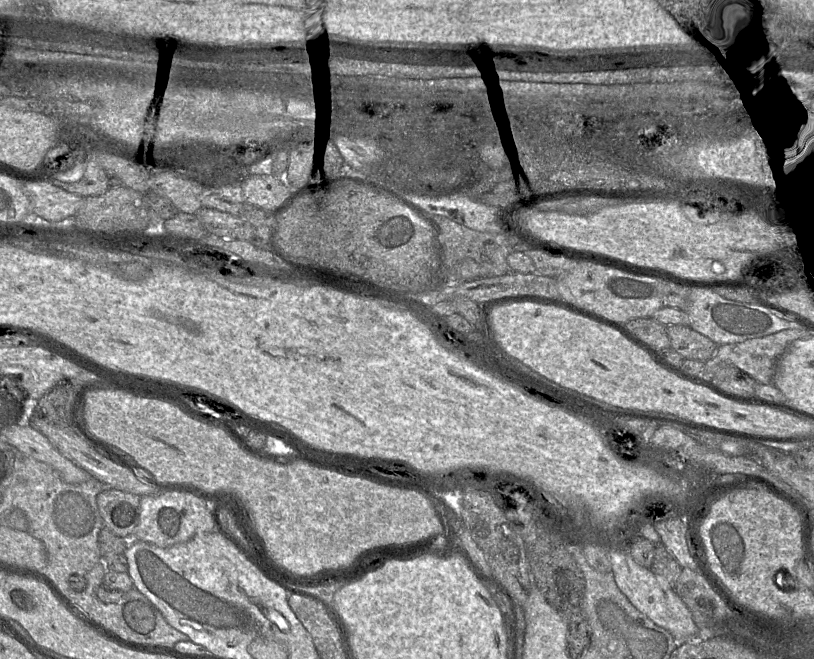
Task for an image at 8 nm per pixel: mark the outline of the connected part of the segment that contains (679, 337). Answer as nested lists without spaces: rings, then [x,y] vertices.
[[[686,325],[667,326],[667,333],[671,341],[671,348],[681,354],[684,359],[707,361],[717,350],[711,339]]]

